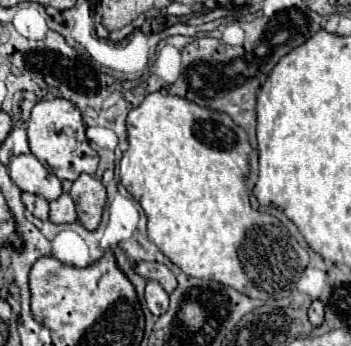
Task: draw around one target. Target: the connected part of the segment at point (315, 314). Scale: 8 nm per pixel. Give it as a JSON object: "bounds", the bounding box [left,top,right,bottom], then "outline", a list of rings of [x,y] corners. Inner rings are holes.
{"bounds":[308,300,324,326],"outline":[[[314,300],[310,310],[308,310],[308,316],[310,316],[310,322],[314,326],[320,326],[324,322],[324,304],[320,300]]]}

